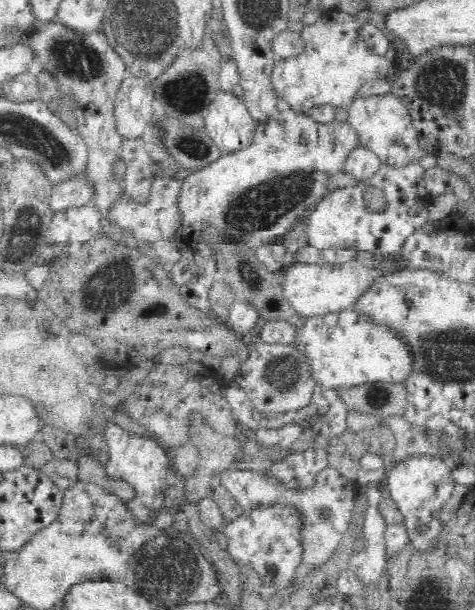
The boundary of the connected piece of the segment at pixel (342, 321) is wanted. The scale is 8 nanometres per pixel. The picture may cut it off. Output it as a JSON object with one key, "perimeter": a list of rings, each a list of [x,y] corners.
{"perimeter":[[[357,308],[322,317],[297,317],[294,322],[297,331],[295,345],[307,355],[311,373],[319,386],[340,389],[369,383],[391,383],[406,392],[417,358],[405,332],[377,322],[371,313]]]}

